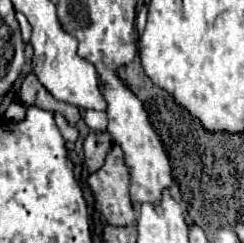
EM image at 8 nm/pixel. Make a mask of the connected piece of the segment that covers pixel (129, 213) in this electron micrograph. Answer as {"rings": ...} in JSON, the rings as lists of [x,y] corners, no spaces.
{"rings":[[[115,144],[107,156],[107,162],[101,170],[87,178],[95,200],[101,208],[101,214],[113,226],[133,226],[135,224],[135,208],[131,202],[131,176],[125,166],[123,150]]]}

